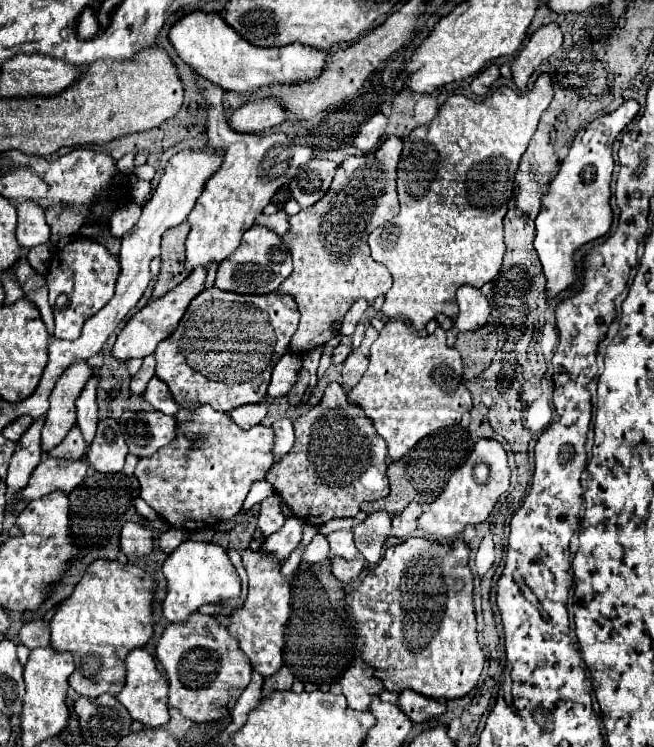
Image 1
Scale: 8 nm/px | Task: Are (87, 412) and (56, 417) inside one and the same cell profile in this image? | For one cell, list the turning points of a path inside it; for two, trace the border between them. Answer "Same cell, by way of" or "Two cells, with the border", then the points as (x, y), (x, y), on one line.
Two cells, with the border (76, 424), (77, 412), (75, 401), (81, 394), (86, 382), (91, 378), (91, 375), (96, 373)

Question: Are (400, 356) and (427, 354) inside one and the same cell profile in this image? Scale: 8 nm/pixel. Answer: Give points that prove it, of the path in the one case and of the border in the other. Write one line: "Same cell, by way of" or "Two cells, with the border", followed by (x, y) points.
Same cell, by way of (402, 357)

